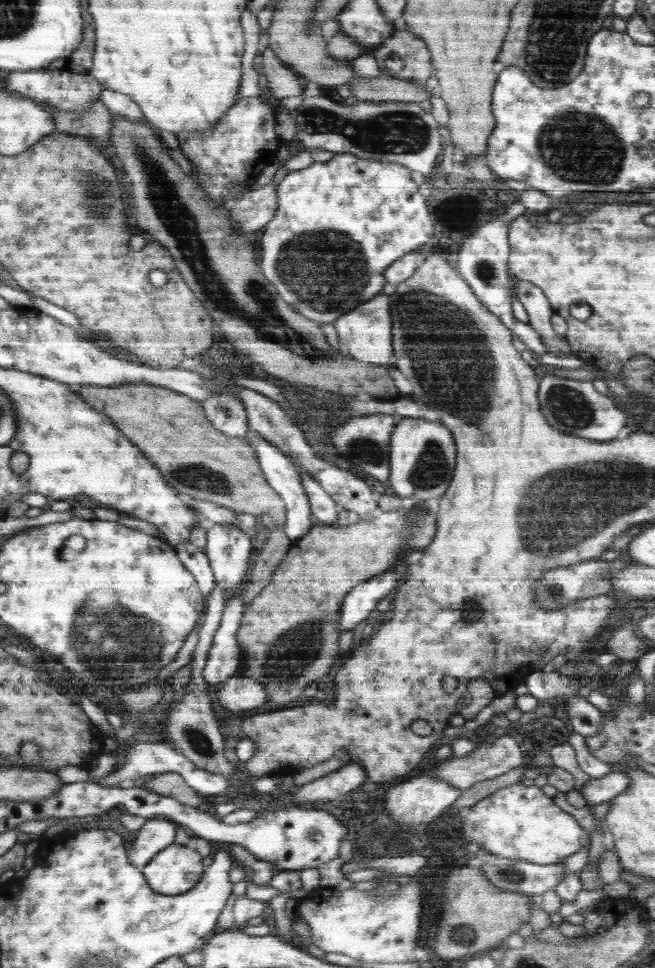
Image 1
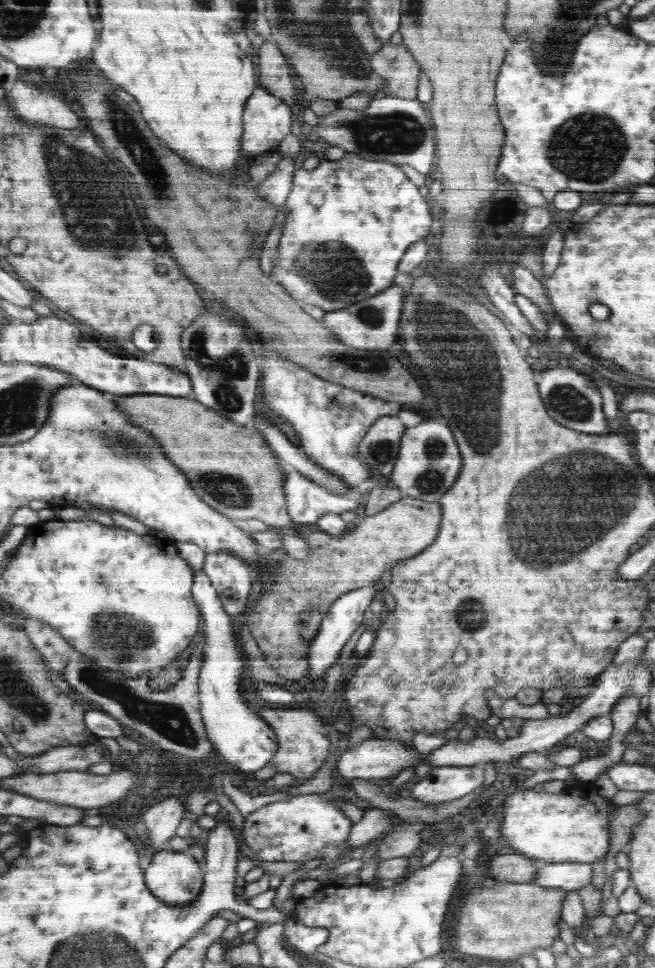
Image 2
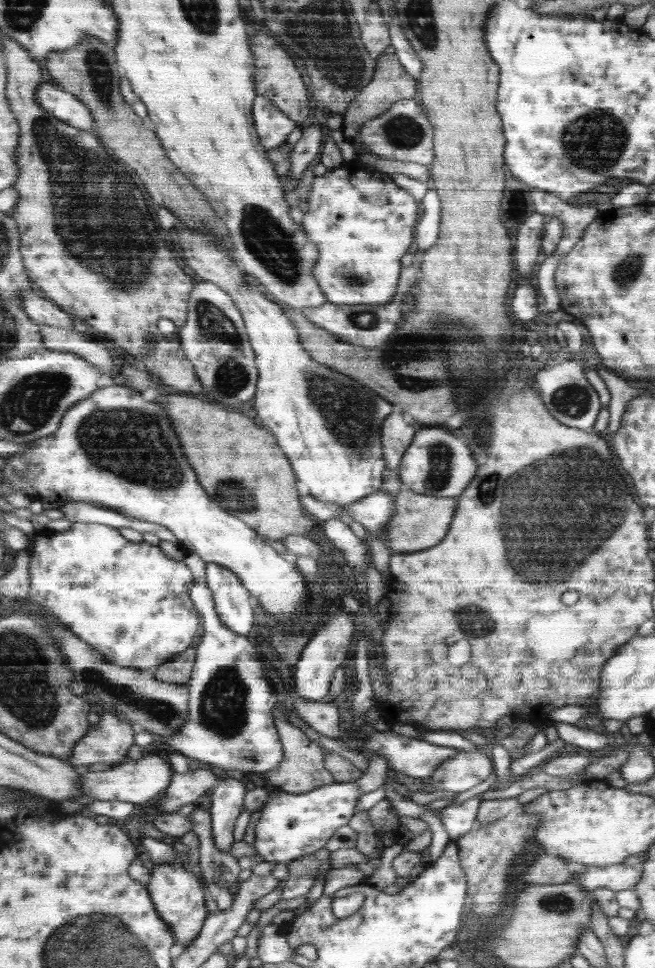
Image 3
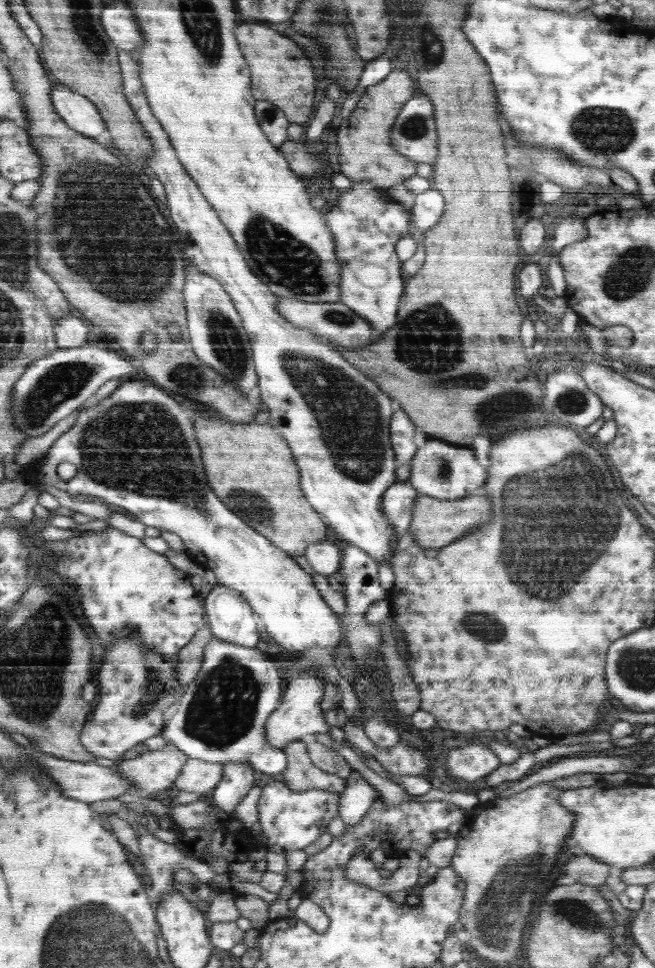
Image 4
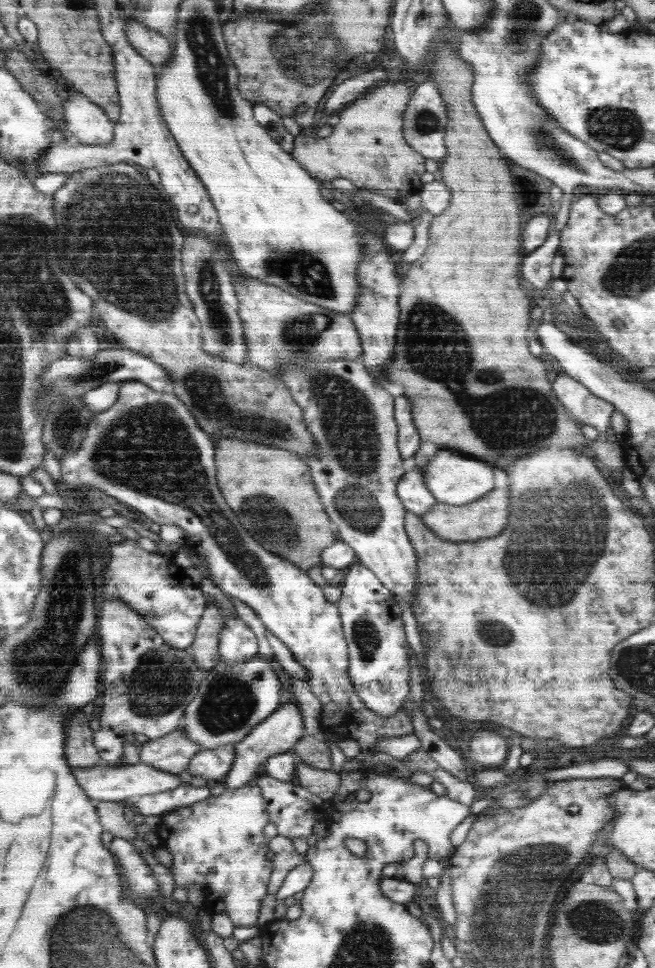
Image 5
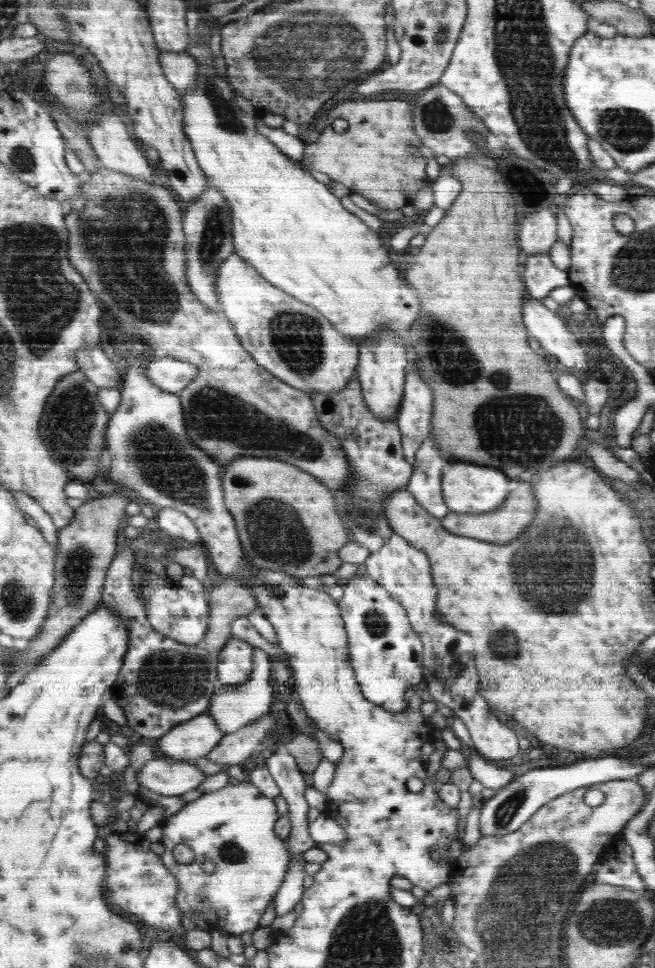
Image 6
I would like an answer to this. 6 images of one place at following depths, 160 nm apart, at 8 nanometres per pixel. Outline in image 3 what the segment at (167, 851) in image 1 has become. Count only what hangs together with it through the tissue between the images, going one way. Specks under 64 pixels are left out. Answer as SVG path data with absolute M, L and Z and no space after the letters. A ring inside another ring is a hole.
M176 862L162 863L154 866L147 886L158 914L169 924L178 944L181 944L183 948L192 945L198 938L208 916L204 908L204 892L196 876Z

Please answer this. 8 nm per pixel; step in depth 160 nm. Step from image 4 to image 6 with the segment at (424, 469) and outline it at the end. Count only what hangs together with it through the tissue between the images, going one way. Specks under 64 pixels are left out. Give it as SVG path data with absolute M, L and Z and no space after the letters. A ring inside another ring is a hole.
M451 462L441 478L442 494L446 506L452 513L482 514L496 511L508 500L512 484L508 476L493 468L470 466L470 463Z

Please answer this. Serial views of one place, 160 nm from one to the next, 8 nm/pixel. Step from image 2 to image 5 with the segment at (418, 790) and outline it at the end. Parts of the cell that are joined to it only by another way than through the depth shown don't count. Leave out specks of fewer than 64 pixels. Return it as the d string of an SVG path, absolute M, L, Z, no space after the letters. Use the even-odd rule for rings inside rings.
M488 730L475 731L470 740L472 752L469 754L471 767L490 769L498 767L508 756L508 746L504 738Z

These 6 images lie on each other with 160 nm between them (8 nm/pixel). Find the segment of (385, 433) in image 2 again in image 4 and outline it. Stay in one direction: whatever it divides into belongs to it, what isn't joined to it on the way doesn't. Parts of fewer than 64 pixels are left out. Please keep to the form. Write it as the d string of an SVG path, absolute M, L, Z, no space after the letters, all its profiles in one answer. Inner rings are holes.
M400 408L397 413L393 414L390 427L396 465L402 466L402 463L410 463L410 460L413 460L414 456L416 456L416 448L418 446L414 442L416 428L410 422L410 418L408 418L408 414L406 414L404 408Z

